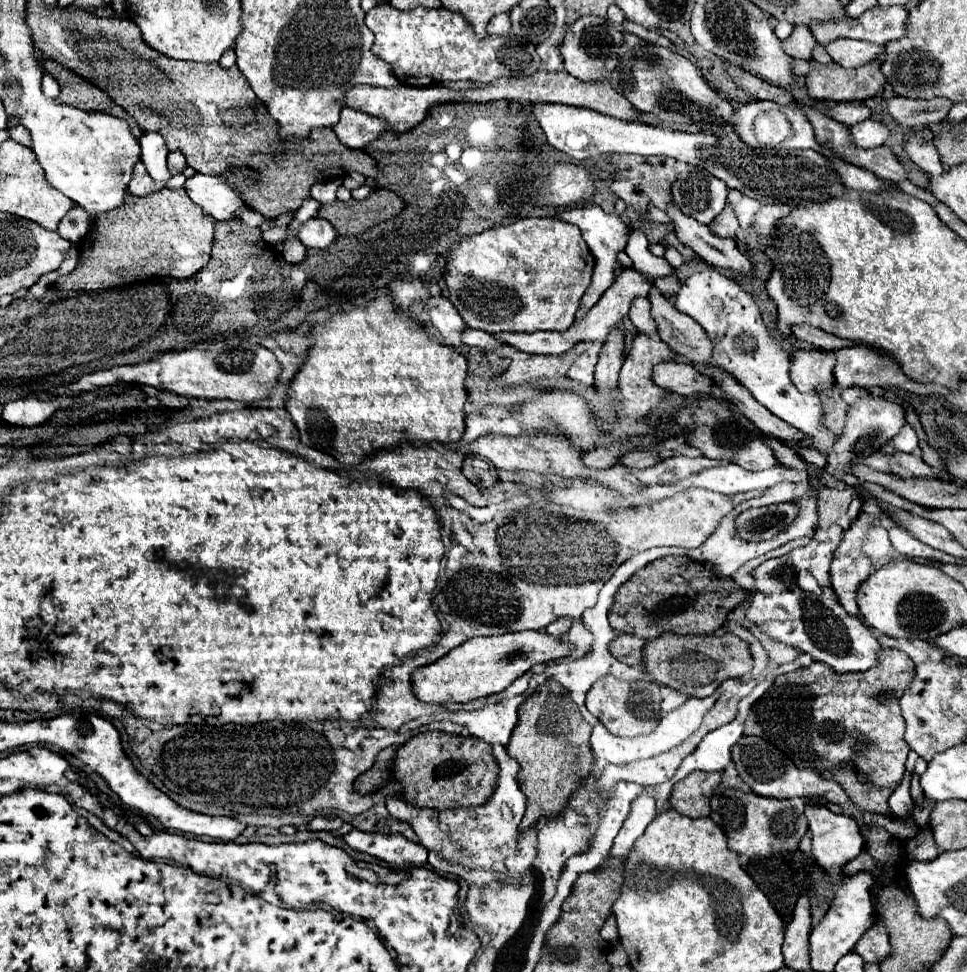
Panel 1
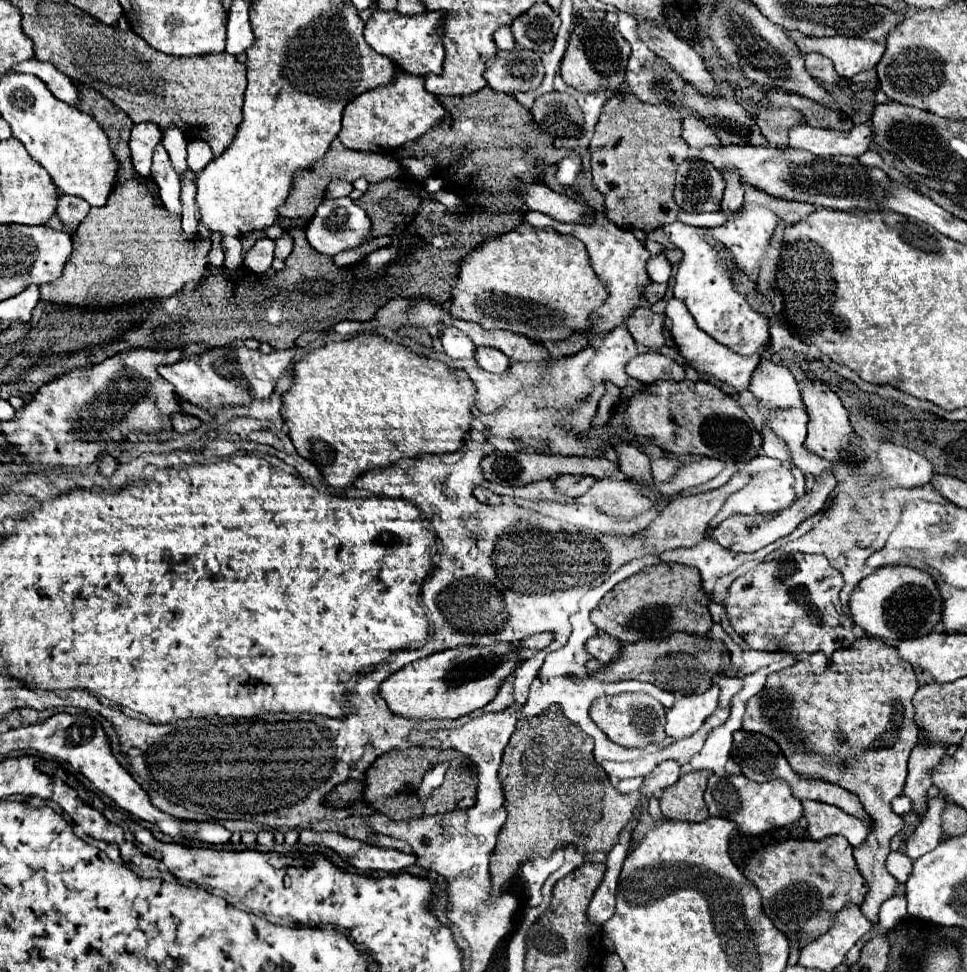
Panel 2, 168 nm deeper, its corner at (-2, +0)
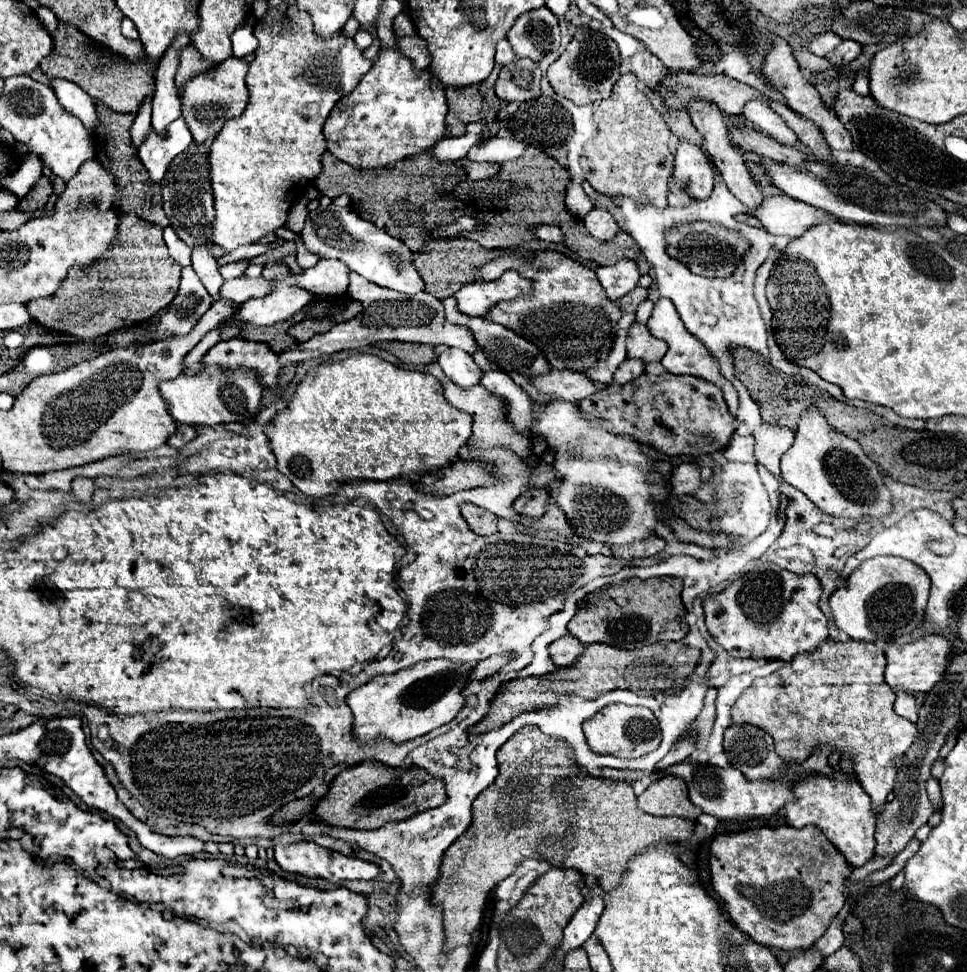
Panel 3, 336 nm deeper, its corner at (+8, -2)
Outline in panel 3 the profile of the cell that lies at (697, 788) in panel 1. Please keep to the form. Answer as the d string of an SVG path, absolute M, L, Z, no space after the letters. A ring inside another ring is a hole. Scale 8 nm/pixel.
M663 776L651 784L641 796L637 796L637 806L653 816L679 816L697 820L701 814L701 808L691 804L683 780L675 776Z

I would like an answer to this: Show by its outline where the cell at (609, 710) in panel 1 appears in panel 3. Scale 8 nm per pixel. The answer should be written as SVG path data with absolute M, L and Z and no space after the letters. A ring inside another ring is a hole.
M609 704L583 724L583 734L589 748L597 754L613 754L617 758L639 758L653 752L661 742L659 722L649 708Z

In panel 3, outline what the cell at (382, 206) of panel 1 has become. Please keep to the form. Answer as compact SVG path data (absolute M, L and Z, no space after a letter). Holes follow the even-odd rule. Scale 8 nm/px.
M527 148L527 154L519 160L513 160L513 162L503 162L499 172L491 178L491 180L499 180L499 182L511 182L509 190L507 190L507 198L503 196L497 196L497 198L491 198L487 196L487 182L491 180L469 180L467 172L463 166L457 166L455 162L437 162L431 154L423 152L419 156L413 156L411 160L401 160L399 164L393 164L393 168L379 168L379 172L355 172L355 168L347 168L341 160L335 160L335 156L331 152L325 152L323 154L323 172L321 172L321 182L329 182L331 178L335 178L337 182L337 196L339 194L349 194L351 196L351 208L361 216L365 218L367 222L379 226L379 228L385 228L387 232L391 232L393 236L401 238L403 242L409 244L409 248L413 252L425 252L427 250L427 244L435 238L441 238L437 234L437 226L441 224L451 224L455 222L457 218L461 216L471 216L475 220L483 220L485 228L483 230L475 230L475 232L461 232L459 236L465 236L465 238L471 238L475 242L479 242L483 248L511 248L515 244L521 244L525 240L533 240L535 238L535 228L539 224L553 224L553 226L559 226L561 232L563 232L563 244L573 252L577 254L579 258L583 260L591 260L599 266L611 266L623 258L629 258L633 262L637 262L639 266L639 272L641 274L649 274L651 270L651 264L647 264L643 260L643 256L639 256L639 250L635 248L635 244L631 244L631 236L627 236L627 232L619 230L617 236L613 240L597 240L593 236L589 236L589 232L585 230L585 224L583 220L571 216L567 212L567 206L565 206L565 184L569 180L569 174L567 170L555 160L551 158L549 154L545 154L543 150L539 148Z

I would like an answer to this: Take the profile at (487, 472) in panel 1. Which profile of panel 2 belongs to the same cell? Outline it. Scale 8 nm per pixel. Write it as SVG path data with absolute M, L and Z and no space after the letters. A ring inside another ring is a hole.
M477 486L477 488L473 490L473 494L477 496L477 500L481 500L481 502L485 502L485 504L501 504L501 502L503 502L499 494L495 494L495 492L491 492L491 490L483 488L483 486Z

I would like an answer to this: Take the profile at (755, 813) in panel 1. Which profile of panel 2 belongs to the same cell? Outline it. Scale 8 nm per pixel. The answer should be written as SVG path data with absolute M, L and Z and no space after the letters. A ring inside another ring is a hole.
M711 774L709 786L705 790L705 802L711 816L721 816L733 820L743 834L761 836L769 830L783 828L797 822L803 816L803 806L793 798L785 782L765 782L757 784L745 776L715 776Z

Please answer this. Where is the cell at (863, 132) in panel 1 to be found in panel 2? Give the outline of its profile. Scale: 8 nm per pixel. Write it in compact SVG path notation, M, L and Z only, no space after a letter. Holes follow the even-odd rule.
M809 124L795 126L789 130L789 146L803 148L817 156L853 156L859 158L869 150L873 140L873 132L869 126L859 124L849 132L827 130L827 128L813 128Z

